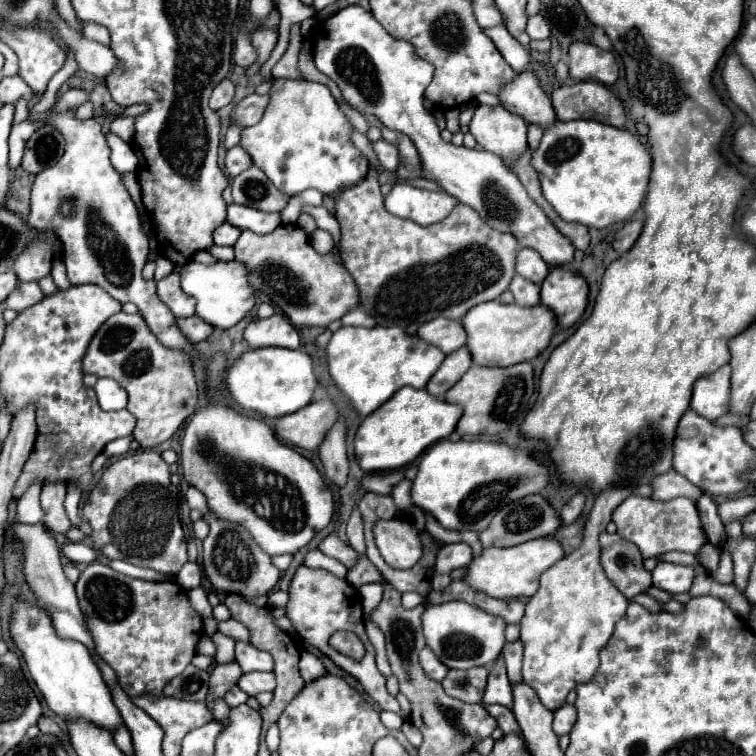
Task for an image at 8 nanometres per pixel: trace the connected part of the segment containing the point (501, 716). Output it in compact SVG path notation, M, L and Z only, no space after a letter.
M494 704L494 706L484 706L484 708L488 710L488 714L490 714L492 718L496 718L496 722L498 722L498 726L502 728L504 734L512 734L512 732L514 732L514 734L520 734L520 738L524 740L522 730L520 730L520 726L518 726L514 714L512 714L506 706L498 706L498 704Z

